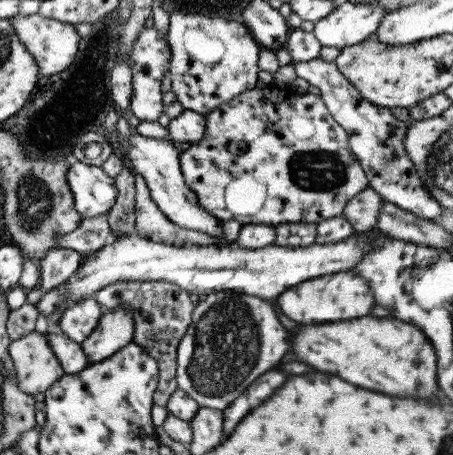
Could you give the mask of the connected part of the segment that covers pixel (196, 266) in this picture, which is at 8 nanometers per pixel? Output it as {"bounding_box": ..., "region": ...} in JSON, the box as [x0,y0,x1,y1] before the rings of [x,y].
{"bounding_box":[35,232,369,317],"region":[[[354,232],[352,236],[337,243],[311,244],[302,248],[270,245],[260,249],[244,249],[235,244],[221,247],[174,247],[172,244],[153,243],[146,238],[128,234],[119,239],[110,239],[102,248],[87,255],[87,259],[68,280],[40,297],[35,309],[42,317],[48,317],[60,309],[61,303],[66,303],[67,307],[76,304],[116,281],[165,281],[196,296],[232,291],[273,300],[286,289],[303,281],[349,270],[367,251],[369,244],[361,232]]]}

